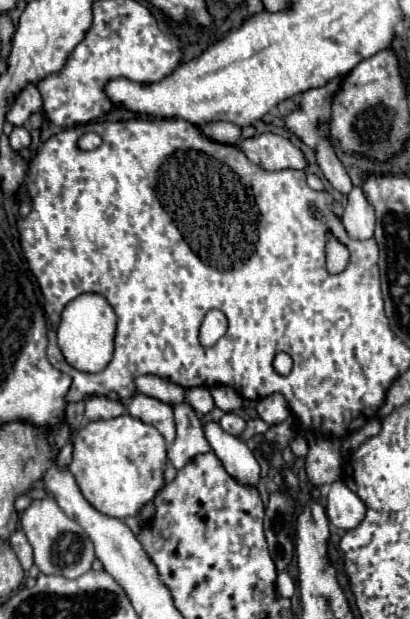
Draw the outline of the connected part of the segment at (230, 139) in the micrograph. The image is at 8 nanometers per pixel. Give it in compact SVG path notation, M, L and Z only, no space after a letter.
M213 122L207 126L201 126L201 130L207 138L217 140L217 142L237 144L237 140L241 140L241 128L231 122Z

